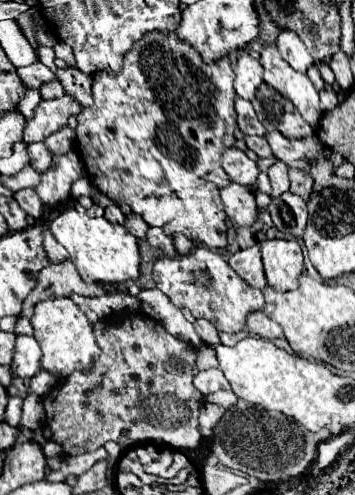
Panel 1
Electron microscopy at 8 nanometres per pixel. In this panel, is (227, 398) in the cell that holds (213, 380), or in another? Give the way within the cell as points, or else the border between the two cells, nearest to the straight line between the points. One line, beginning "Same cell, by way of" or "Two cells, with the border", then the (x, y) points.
Two cells, with the border (205, 397), (208, 397), (209, 395), (212, 395), (214, 392), (223, 389), (231, 389)

